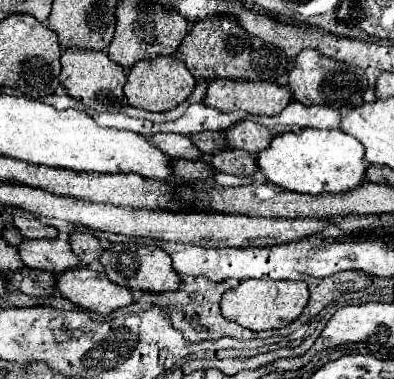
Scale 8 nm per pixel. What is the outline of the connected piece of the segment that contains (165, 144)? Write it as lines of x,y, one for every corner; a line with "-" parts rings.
149,134
149,142
153,142
153,146
157,146
163,154
169,154
169,158
191,160
203,156
197,146
193,146
191,140
181,134

